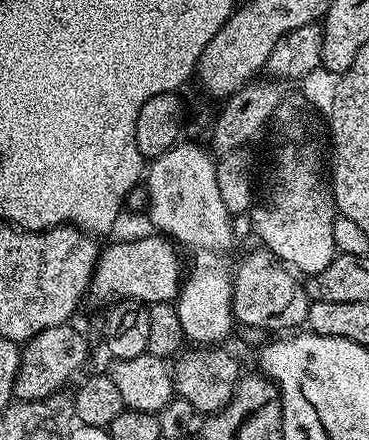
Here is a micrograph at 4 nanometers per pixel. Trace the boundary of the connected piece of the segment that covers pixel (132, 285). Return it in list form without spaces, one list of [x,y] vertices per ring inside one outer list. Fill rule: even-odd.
[[[160,233],[152,234],[142,239],[129,239],[126,243],[113,243],[110,247],[102,246],[97,256],[97,268],[93,271],[91,295],[108,301],[134,299],[146,305],[173,303],[181,293],[183,282],[182,252],[172,239]]]

